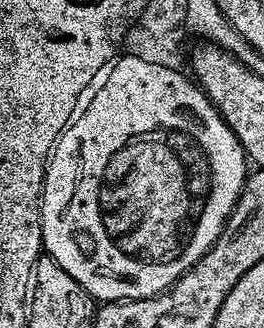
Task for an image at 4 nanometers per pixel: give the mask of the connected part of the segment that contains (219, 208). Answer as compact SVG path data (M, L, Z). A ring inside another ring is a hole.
M122 55L113 60L112 66L101 76L100 82L89 96L90 104L77 112L76 118L58 136L46 165L46 178L42 180L42 245L45 254L51 255L95 301L120 299L147 299L166 291L186 271L190 271L204 257L204 253L218 240L226 228L228 217L242 196L248 174L248 156L232 129L218 114L218 108L210 102L193 78L181 75L181 70L156 65L135 55Z

